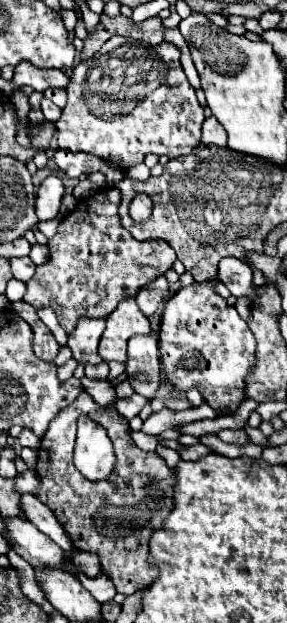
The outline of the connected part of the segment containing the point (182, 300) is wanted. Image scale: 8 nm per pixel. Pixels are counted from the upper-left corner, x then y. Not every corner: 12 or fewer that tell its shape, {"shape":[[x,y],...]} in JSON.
{"shape":[[211,284],[161,318],[171,388],[217,412],[247,400],[257,342]]}

